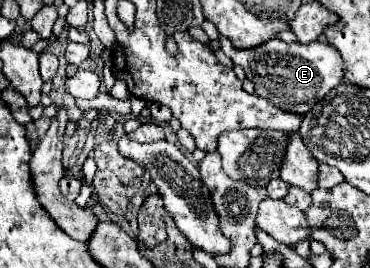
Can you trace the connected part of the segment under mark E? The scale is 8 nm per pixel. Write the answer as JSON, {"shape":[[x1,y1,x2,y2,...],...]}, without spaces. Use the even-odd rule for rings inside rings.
{"shape":[[220,36,220,48,246,72,246,78,254,82,256,94,270,100,274,106,298,116,306,114,320,98,324,98,334,86,342,82,342,58,330,44,312,42,286,44,282,40,268,40,252,50,236,50,228,38]]}

